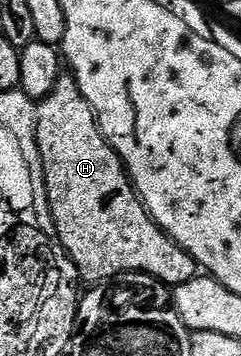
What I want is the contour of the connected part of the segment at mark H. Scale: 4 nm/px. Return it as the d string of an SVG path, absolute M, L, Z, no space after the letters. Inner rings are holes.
M61 74L57 78L57 86L49 90L45 99L38 101L35 109L35 136L43 163L49 210L52 211L55 223L55 236L76 264L84 285L94 286L110 282L122 272L143 272L168 286L184 284L200 275L201 269L193 257L173 237L168 236L159 227L159 223L147 213L135 185L127 175L127 169L123 167L123 160L104 138L95 112L81 94L79 83L74 76Z

